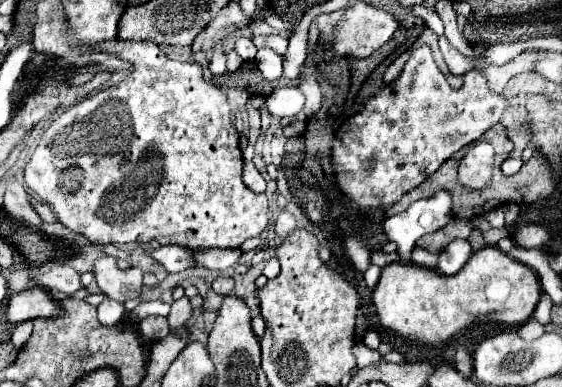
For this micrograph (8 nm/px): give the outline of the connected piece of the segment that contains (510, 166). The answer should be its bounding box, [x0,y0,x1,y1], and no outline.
[501,157,522,176]

